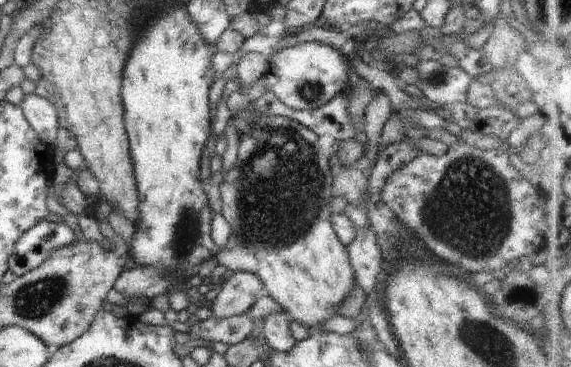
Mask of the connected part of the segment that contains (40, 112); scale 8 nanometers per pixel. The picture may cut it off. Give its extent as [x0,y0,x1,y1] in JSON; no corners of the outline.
[19,92,60,146]

